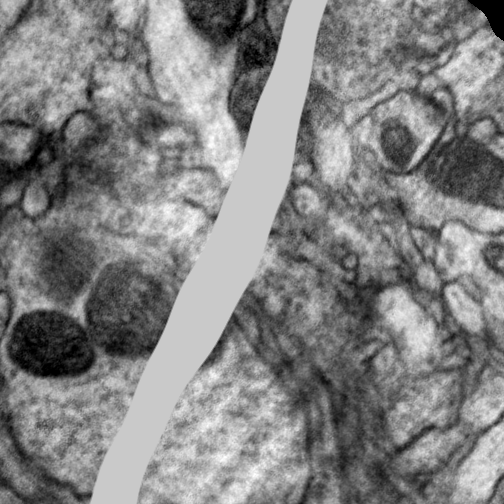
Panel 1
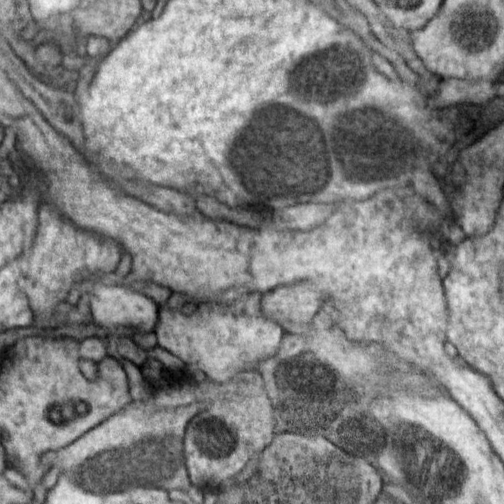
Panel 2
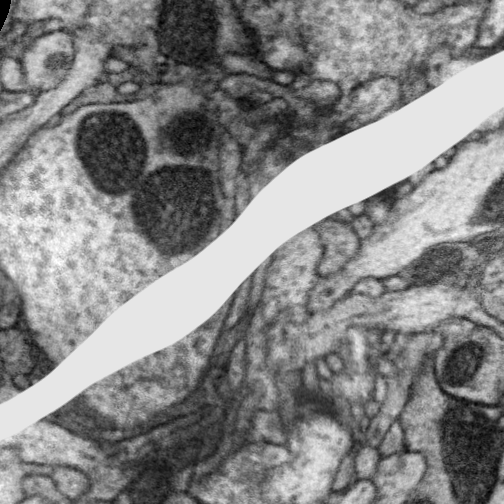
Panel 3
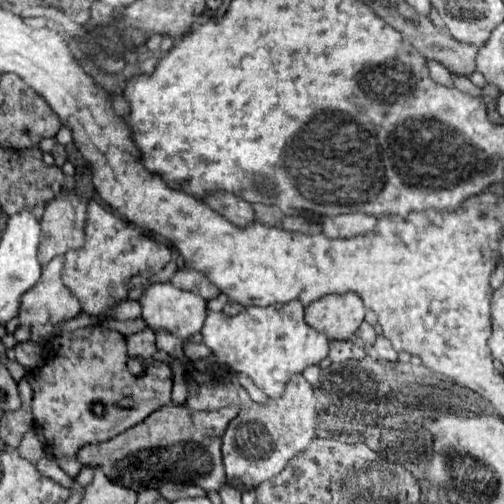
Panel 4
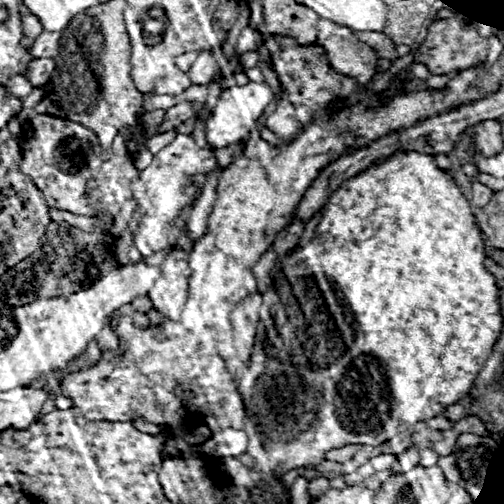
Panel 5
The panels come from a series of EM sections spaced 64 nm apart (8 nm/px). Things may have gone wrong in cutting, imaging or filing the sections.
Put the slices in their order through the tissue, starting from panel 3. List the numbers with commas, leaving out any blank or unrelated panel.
3, 1, 5, 2, 4

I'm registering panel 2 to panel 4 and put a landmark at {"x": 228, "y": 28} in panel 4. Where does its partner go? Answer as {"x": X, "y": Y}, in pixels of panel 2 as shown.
{"x": 164, "y": 28}

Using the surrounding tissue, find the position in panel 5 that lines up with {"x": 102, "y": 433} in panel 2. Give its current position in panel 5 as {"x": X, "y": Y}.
{"x": 120, "y": 50}

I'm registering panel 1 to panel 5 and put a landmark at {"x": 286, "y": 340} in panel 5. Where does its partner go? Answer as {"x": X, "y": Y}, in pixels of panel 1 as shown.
{"x": 123, "y": 285}

